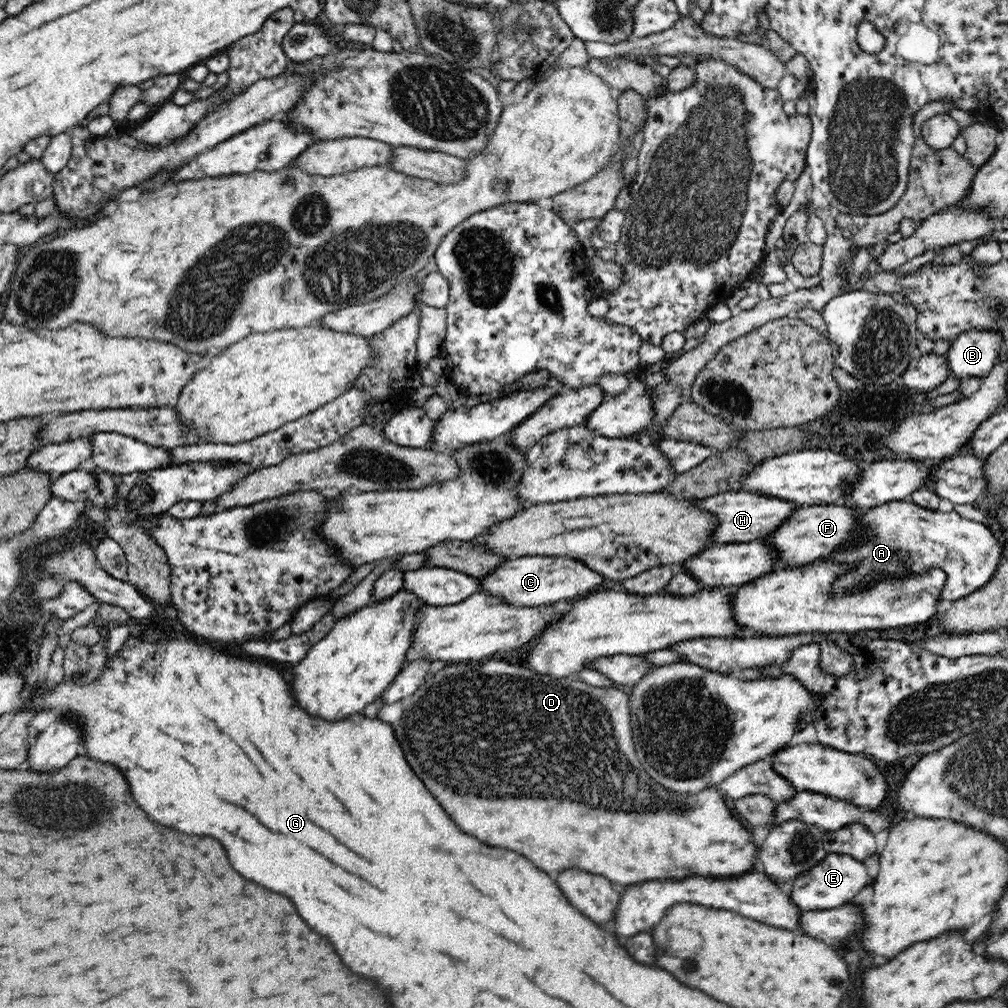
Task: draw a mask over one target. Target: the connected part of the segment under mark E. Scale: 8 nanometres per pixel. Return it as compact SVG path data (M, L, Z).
M827 853L816 866L793 879L788 897L800 910L828 910L841 907L852 900L856 894L872 884L866 866L858 859L852 858L848 853Z

